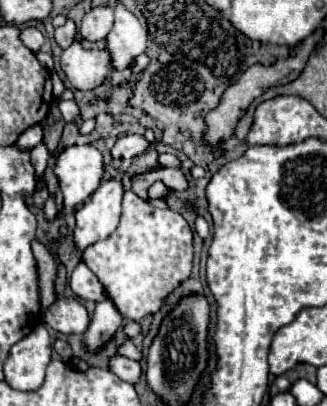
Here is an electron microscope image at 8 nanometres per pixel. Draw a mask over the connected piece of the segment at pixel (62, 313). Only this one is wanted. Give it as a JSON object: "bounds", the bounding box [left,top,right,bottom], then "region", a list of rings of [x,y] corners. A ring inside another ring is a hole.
{"bounds":[45,297,89,335],"region":[[[61,297],[57,299],[45,313],[45,323],[65,335],[73,333],[85,333],[89,327],[89,315],[87,309],[73,297]]]}

